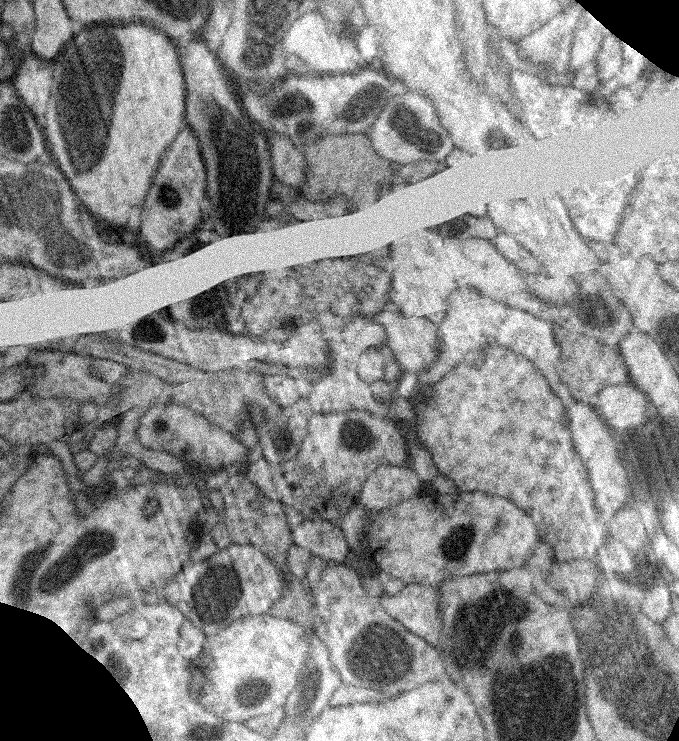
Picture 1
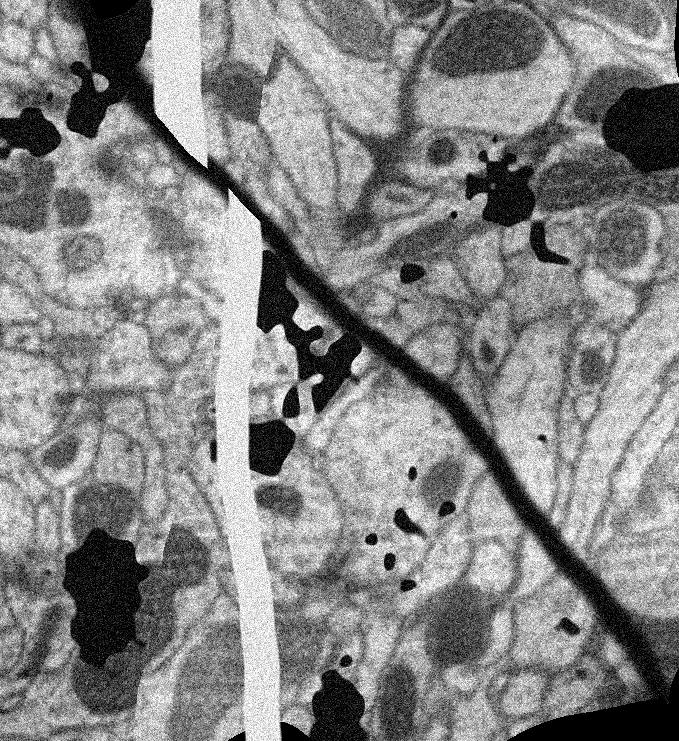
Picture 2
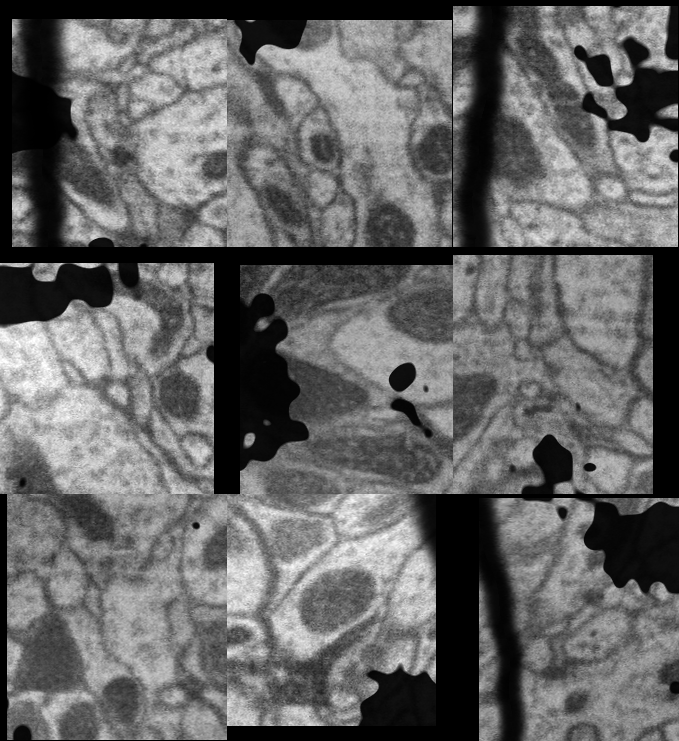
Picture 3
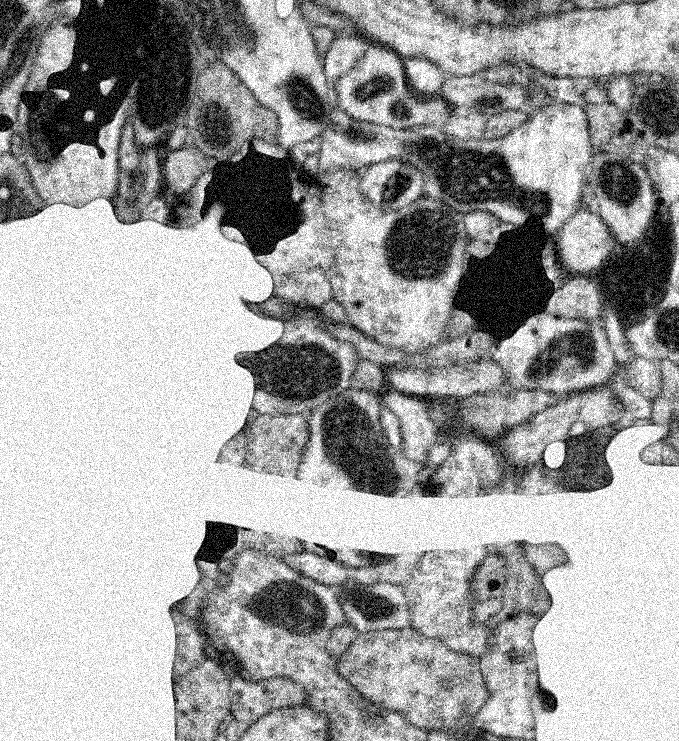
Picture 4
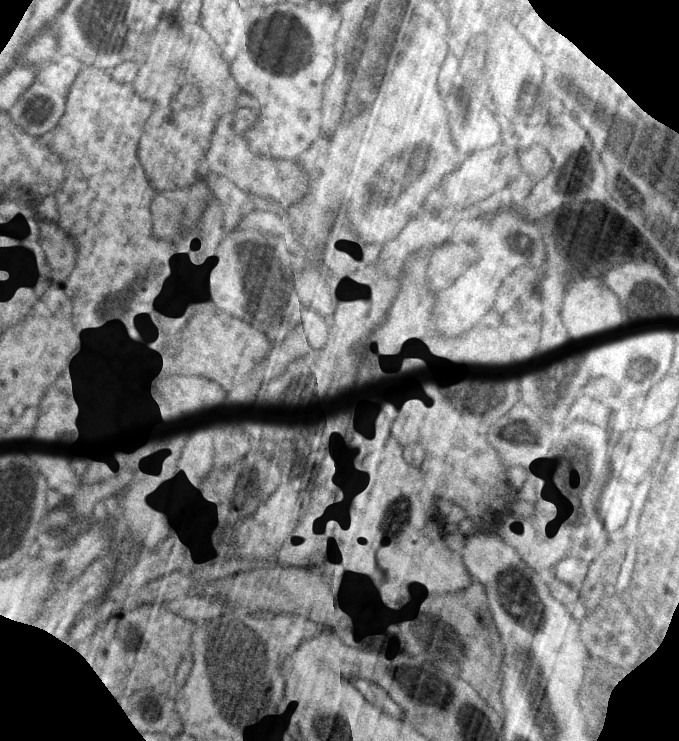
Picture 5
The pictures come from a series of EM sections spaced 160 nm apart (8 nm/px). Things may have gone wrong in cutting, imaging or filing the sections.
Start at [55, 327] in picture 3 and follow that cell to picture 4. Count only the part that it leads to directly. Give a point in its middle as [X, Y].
[311, 288]

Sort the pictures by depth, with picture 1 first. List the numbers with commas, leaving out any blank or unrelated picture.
1, 2, 3, 4, 5

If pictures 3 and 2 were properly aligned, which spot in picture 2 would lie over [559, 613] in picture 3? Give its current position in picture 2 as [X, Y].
[119, 110]

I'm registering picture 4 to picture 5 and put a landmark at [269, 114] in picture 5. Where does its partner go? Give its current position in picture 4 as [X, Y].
[508, 647]

